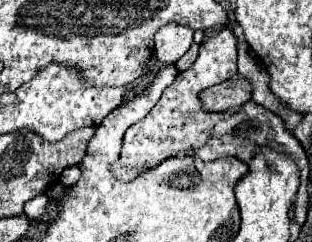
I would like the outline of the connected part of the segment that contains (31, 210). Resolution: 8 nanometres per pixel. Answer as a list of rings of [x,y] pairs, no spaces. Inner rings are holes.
[[[39,194],[39,196],[31,198],[31,200],[25,204],[25,216],[27,216],[27,218],[31,218],[31,220],[33,220],[33,218],[43,216],[43,214],[45,214],[47,204],[49,204],[49,198],[47,198],[45,194]]]

